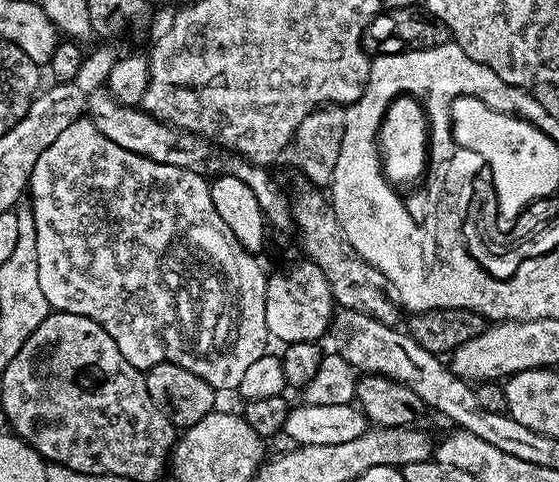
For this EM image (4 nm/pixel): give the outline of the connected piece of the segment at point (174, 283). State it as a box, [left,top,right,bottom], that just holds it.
[28,118,271,390]

